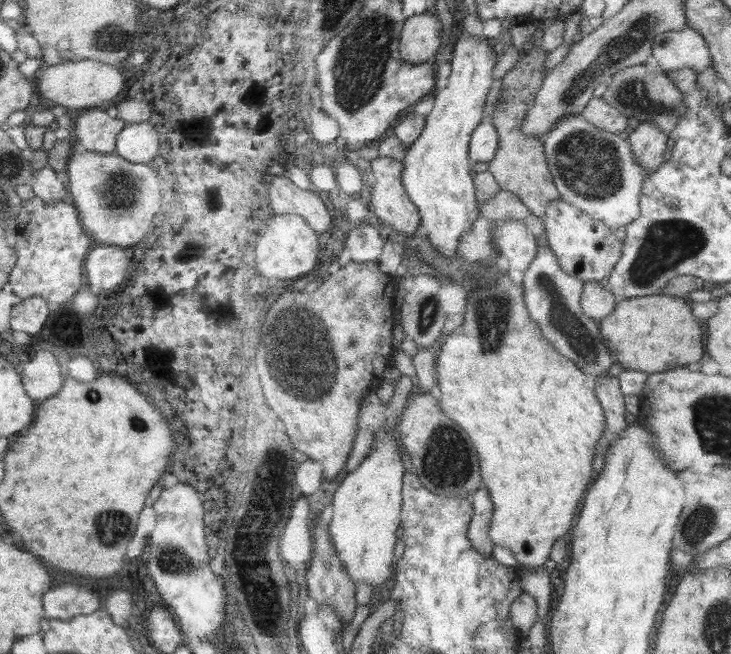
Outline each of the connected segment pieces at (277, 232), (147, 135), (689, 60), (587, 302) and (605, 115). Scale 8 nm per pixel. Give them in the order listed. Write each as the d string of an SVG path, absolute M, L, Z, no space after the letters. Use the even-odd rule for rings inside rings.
M278 214L268 220L266 230L262 234L262 240L258 240L258 270L266 278L278 278L278 280L294 280L302 274L314 270L318 262L318 236L316 232L306 224L302 216L294 214Z
M126 124L118 134L115 154L134 164L146 164L158 154L158 132L152 124Z
M686 24L682 29L662 32L654 38L653 56L662 69L691 68L698 73L713 66L704 37Z
M588 281L583 283L580 304L584 314L598 322L612 312L617 301L607 288L602 287L600 282Z
M592 98L582 110L584 120L601 128L603 131L619 135L627 126L628 117L618 109L606 105L600 98Z

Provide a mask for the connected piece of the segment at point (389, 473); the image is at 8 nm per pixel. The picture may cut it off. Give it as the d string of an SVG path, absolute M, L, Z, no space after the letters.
M378 433L378 442L372 452L346 478L335 491L333 516L329 533L336 554L347 575L356 582L365 582L373 590L382 589L394 576L394 546L398 542L402 511L402 486L405 474L404 464L398 450L396 437Z

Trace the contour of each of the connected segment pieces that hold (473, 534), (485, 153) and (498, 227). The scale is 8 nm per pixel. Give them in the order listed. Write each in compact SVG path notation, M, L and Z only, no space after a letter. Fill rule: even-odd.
M480 487L480 490L476 490L476 492L470 491L466 497L473 512L467 530L469 541L474 550L477 550L481 555L492 555L494 544L488 531L492 521L493 508L488 490Z
M487 115L474 129L469 142L469 160L473 163L490 162L498 150L498 135Z
M516 219L496 221L493 240L496 241L500 254L506 257L510 268L522 272L529 267L539 248L536 237L523 222Z

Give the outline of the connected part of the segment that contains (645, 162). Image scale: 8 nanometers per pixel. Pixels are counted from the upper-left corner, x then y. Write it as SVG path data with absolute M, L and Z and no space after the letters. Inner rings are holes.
M642 122L627 137L637 163L640 163L648 174L656 171L665 161L664 152L668 148L667 140L667 133L654 123Z

